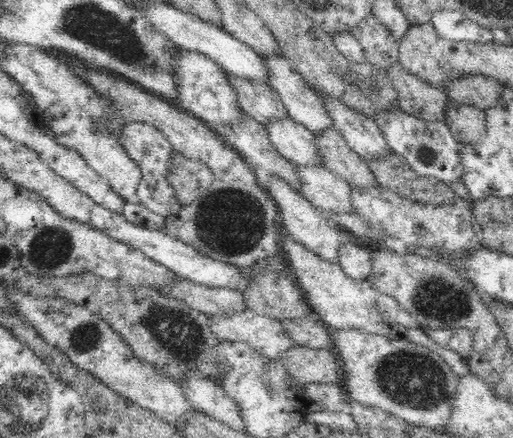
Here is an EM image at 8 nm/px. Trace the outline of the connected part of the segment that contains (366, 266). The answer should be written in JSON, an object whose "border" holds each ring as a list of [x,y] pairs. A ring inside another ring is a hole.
{"border":[[[348,241],[339,249],[339,265],[348,277],[363,281],[372,275],[372,251],[368,244]]]}

